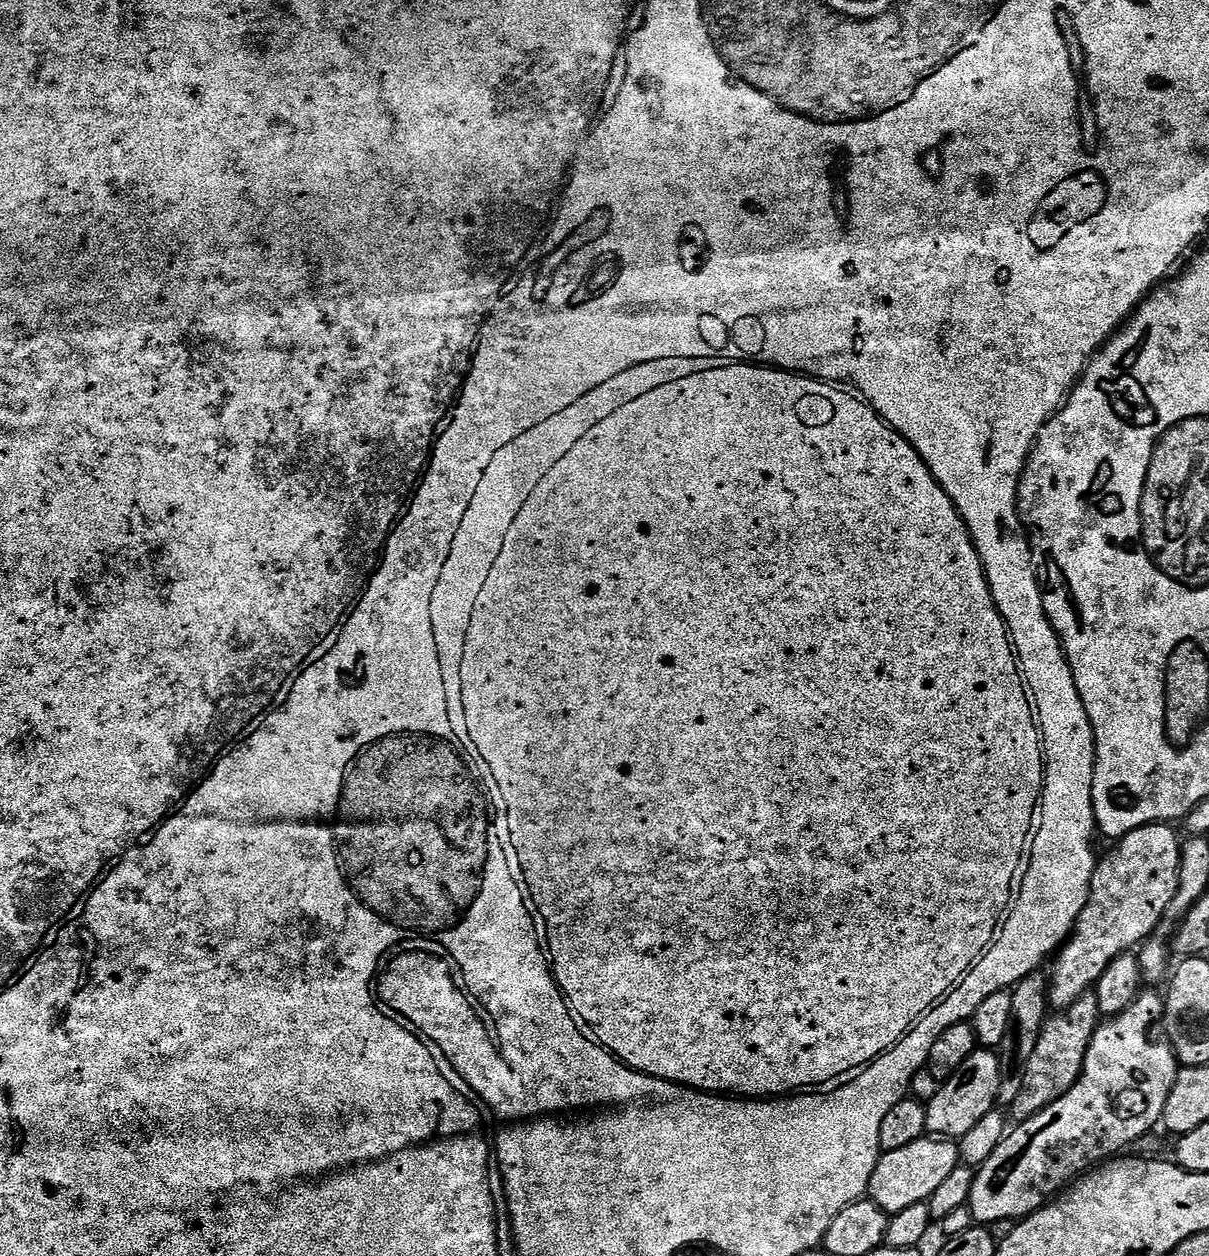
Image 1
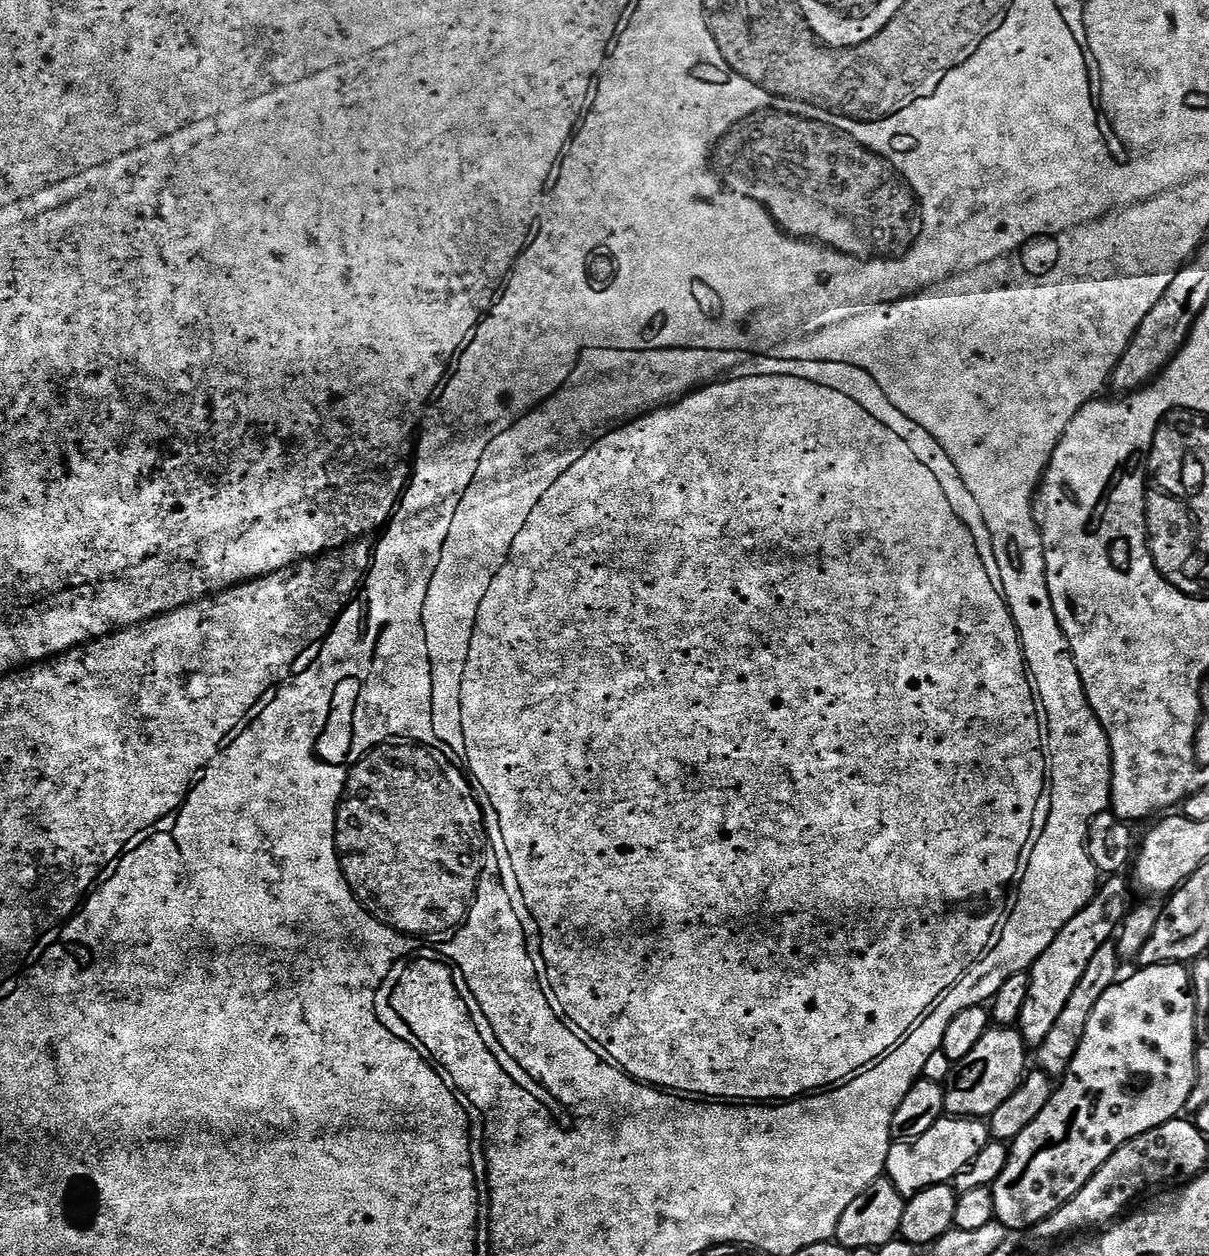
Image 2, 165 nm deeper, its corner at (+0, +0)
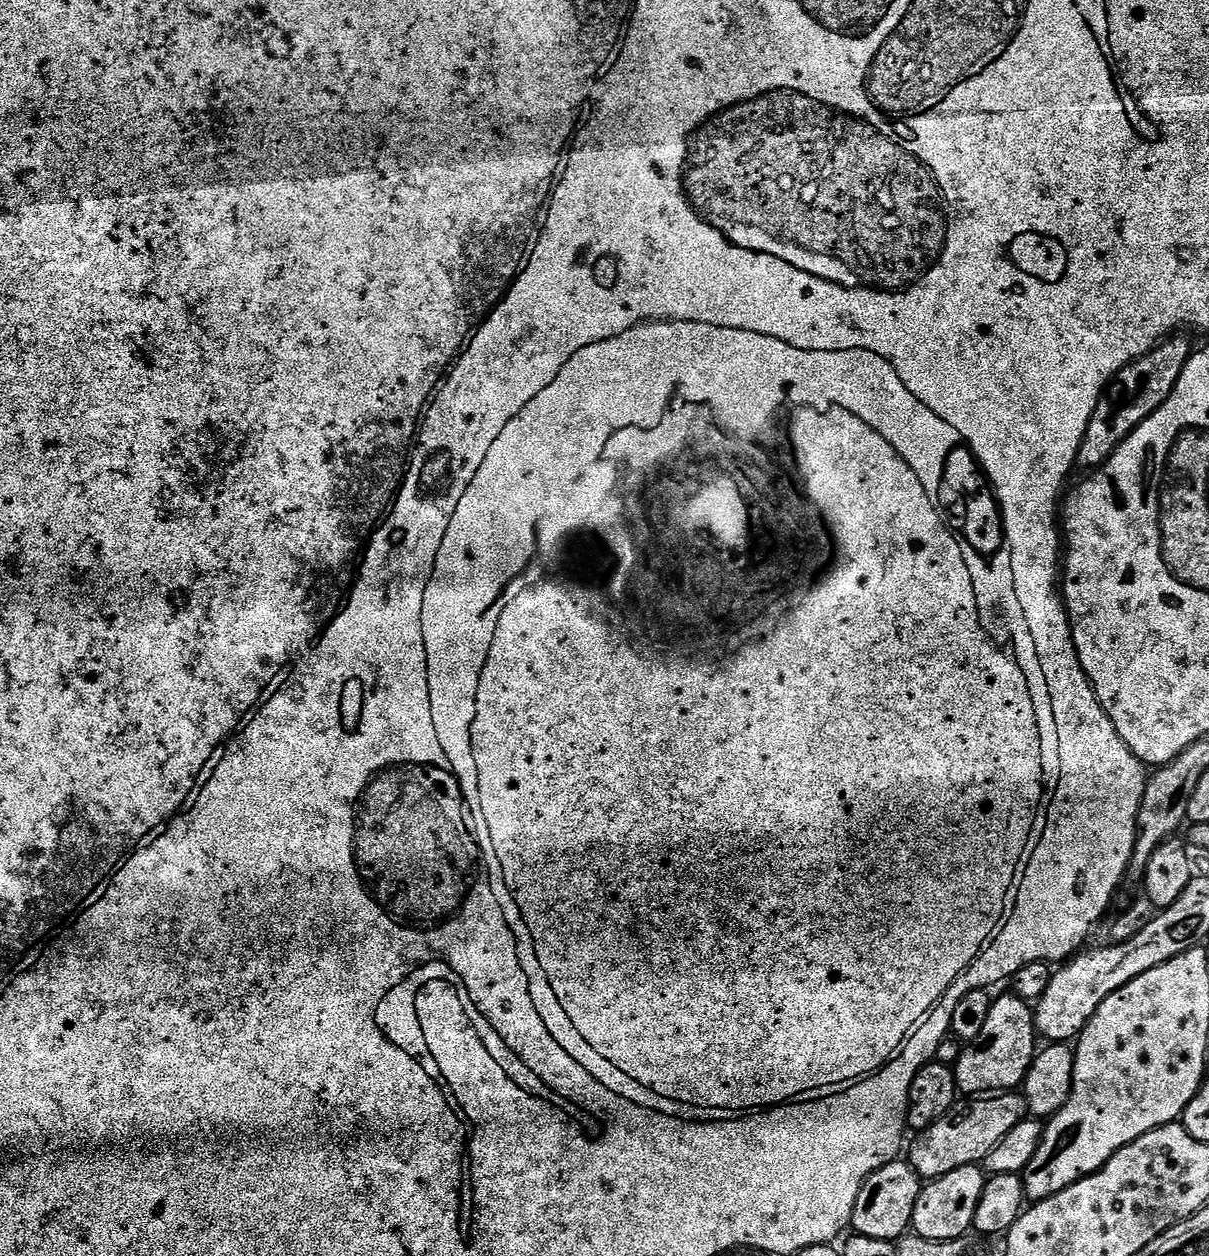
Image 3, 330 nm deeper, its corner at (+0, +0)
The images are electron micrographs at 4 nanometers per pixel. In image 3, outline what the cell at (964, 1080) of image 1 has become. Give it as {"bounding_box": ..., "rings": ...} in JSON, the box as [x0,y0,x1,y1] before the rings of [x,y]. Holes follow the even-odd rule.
{"bounding_box":[954,994,1038,1098],"rings":[[[1015,994],[997,995],[982,1034],[971,1046],[965,1047],[954,1065],[956,1087],[961,1093],[975,1098],[981,1094],[995,1094],[1016,1090],[1023,1085],[1038,1051],[1036,1017],[1029,1001],[1019,1000]]]}

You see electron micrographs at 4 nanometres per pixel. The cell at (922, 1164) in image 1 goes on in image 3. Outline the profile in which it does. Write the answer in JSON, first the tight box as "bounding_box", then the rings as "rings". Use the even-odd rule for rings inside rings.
{"bounding_box":[906,1090,1026,1181],"rings":[[[1009,1090],[1006,1092],[997,1092],[995,1094],[981,1094],[975,1098],[957,1099],[956,1105],[948,1111],[945,1119],[934,1122],[925,1132],[919,1133],[915,1137],[916,1141],[911,1144],[906,1152],[906,1159],[912,1165],[912,1169],[919,1174],[925,1181],[937,1180],[942,1178],[942,1174],[950,1174],[950,1170],[958,1170],[958,1166],[970,1166],[971,1164],[980,1164],[1018,1126],[1018,1122],[1026,1119],[1026,1105],[1024,1097],[1019,1091]]]}

